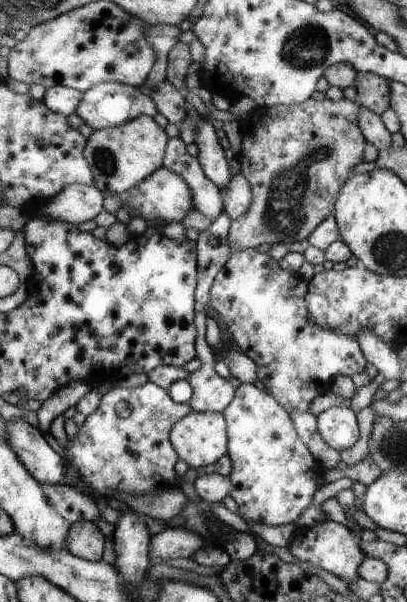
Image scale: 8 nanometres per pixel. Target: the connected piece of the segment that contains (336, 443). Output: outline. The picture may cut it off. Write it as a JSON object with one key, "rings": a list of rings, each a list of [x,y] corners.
{"rings":[[[340,405],[325,410],[317,416],[317,429],[324,442],[338,452],[357,443],[360,431],[356,413]]]}

